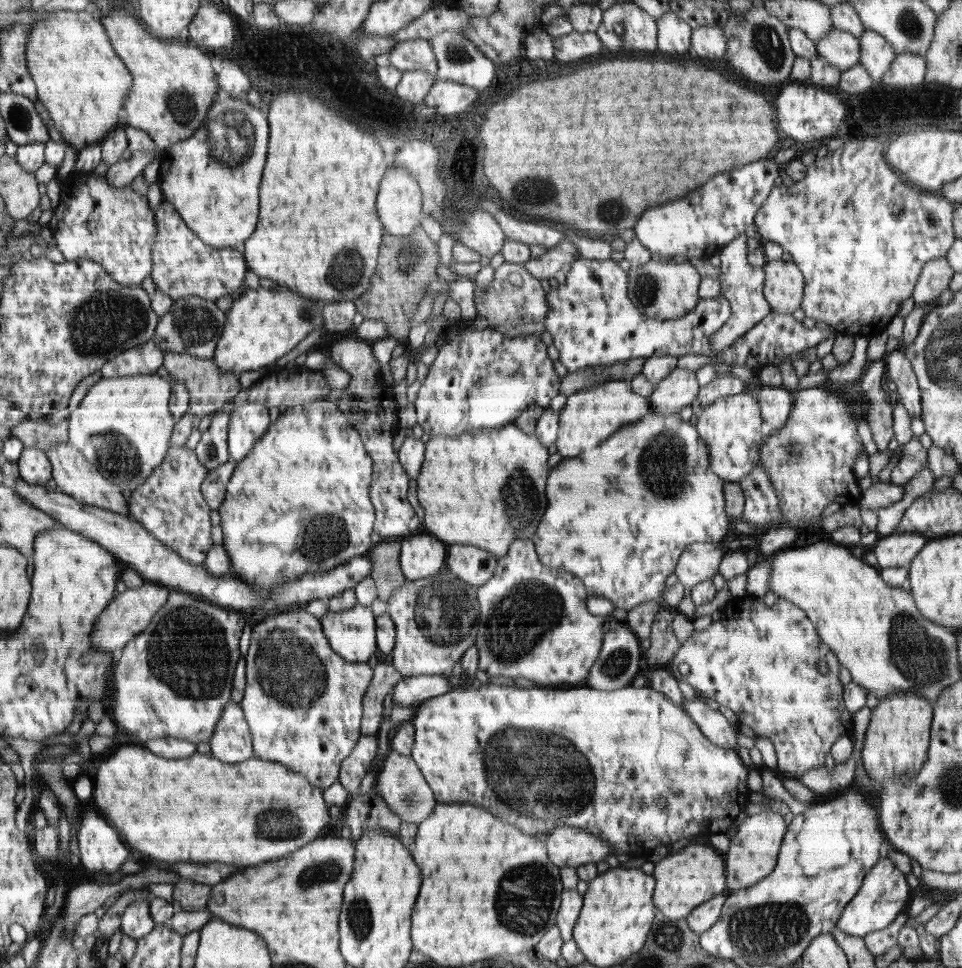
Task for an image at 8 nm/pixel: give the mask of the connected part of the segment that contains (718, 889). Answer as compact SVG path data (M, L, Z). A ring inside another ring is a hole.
M692 843L655 863L653 903L668 920L680 920L703 902L727 892L724 855L711 844Z

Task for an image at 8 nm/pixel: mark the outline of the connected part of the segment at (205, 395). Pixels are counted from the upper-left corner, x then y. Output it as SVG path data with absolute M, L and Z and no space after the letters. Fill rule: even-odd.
M163 353L163 365L168 370L170 379L183 382L189 392L189 410L196 418L202 418L210 412L218 411L226 402L240 395L240 380L232 371L223 371L214 359L201 359L189 354Z

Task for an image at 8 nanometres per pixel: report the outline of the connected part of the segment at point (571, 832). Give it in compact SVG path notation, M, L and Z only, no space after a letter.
M570 826L550 829L546 839L549 856L558 868L578 868L583 864L597 863L611 855L611 844L602 837Z

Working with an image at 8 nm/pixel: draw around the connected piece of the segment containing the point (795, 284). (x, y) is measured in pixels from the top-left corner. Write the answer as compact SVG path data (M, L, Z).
M772 260L763 266L763 295L772 311L793 314L801 308L805 282L798 265L792 260Z

